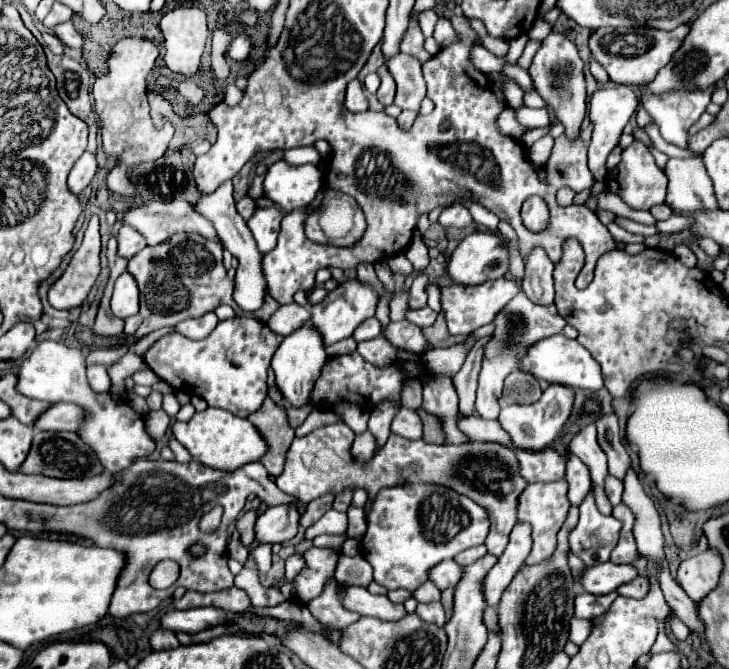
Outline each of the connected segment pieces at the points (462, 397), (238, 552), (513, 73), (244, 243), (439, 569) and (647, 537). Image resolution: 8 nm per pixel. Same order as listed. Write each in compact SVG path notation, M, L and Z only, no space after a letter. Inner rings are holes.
M483 336L475 342L475 346L469 352L465 364L453 376L453 384L455 384L457 394L459 394L459 412L463 416L471 416L473 410L475 410L477 376L479 376L479 370L481 370L481 360L483 360L483 350L487 346L487 340L491 340L491 336Z
M230 540L227 550L229 557L237 560L242 565L246 562L249 555L248 549L245 548L240 540Z
M515 64L515 66L507 66L503 72L505 72L509 78L513 78L525 92L533 92L533 90L535 90L535 88L531 86L531 76L529 76L529 72L523 70L523 68L519 68L517 64Z
M225 182L219 190L215 190L213 194L201 196L195 206L193 206L201 216L207 216L207 220L211 220L219 240L225 244L225 248L239 260L239 268L237 268L237 278L235 278L235 302L239 304L241 310L251 312L251 306L262 306L264 296L267 289L267 282L263 280L263 270L261 270L261 252L255 246L255 240L251 236L251 230L247 228L245 220L237 214L235 210L235 200L233 200L233 184Z
M443 560L441 564L437 564L435 568L431 568L429 578L441 588L455 588L455 584L461 580L463 576L463 566L457 564L455 560Z
M629 470L625 478L627 480L623 480L625 484L623 504L627 504L635 516L633 536L637 542L637 550L647 558L647 561L659 564L661 560L666 559L663 554L663 534L661 534L659 512L653 500L643 492L643 486L637 480L637 474Z

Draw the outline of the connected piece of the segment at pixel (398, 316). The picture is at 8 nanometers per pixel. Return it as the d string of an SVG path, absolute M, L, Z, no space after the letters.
M397 290L391 300L391 320L403 320L409 310L409 290Z

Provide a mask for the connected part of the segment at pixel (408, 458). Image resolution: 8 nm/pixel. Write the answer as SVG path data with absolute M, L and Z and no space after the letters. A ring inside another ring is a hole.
M343 422L319 428L303 438L295 438L287 452L285 470L281 476L277 476L277 488L283 490L285 494L299 498L305 504L309 500L327 494L329 490L333 494L339 494L349 486L367 488L369 490L367 504L371 504L379 488L409 484L409 482L443 484L459 494L469 496L489 512L491 530L485 540L485 546L489 554L495 556L503 554L509 542L511 528L517 522L517 498L527 486L527 482L519 476L519 462L513 450L493 442L435 446L423 440L407 440L403 436L391 434L387 444L379 452L375 452L375 456L369 462L355 462L349 452L351 444L353 444L353 430Z

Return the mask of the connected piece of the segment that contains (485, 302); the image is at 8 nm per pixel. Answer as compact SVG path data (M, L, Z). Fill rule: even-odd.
M505 276L493 282L483 282L477 286L449 286L441 288L443 296L443 310L447 316L447 328L451 336L469 336L473 330L477 330L483 324L489 324L495 320L499 310L509 304L509 300L519 292L519 286L515 280L507 280Z

